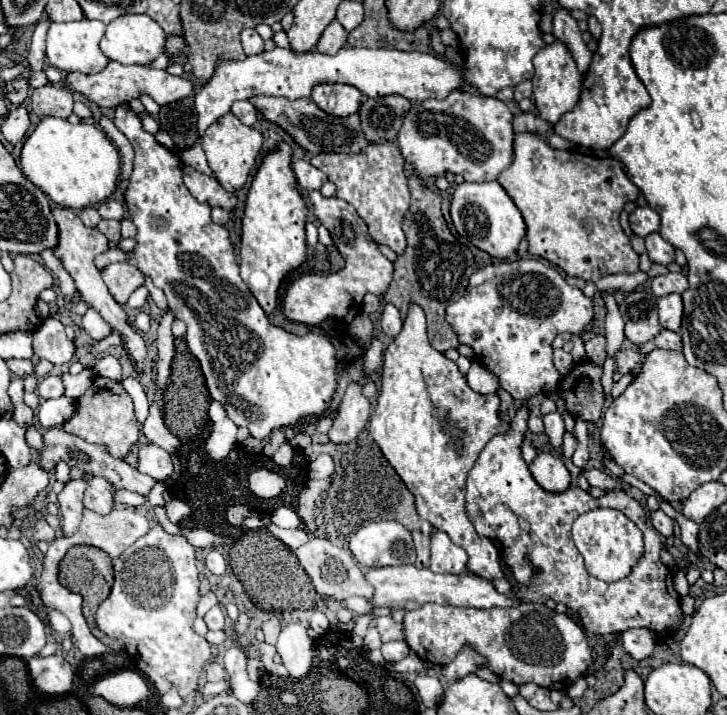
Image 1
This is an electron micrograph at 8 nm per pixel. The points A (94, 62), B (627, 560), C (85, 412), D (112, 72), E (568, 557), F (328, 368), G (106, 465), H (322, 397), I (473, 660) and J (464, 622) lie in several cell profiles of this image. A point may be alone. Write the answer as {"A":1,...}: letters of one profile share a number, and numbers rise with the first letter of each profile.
{"A":1,"B":2,"C":3,"D":4,"E":5,"F":6,"G":7,"H":6,"I":8,"J":9}

